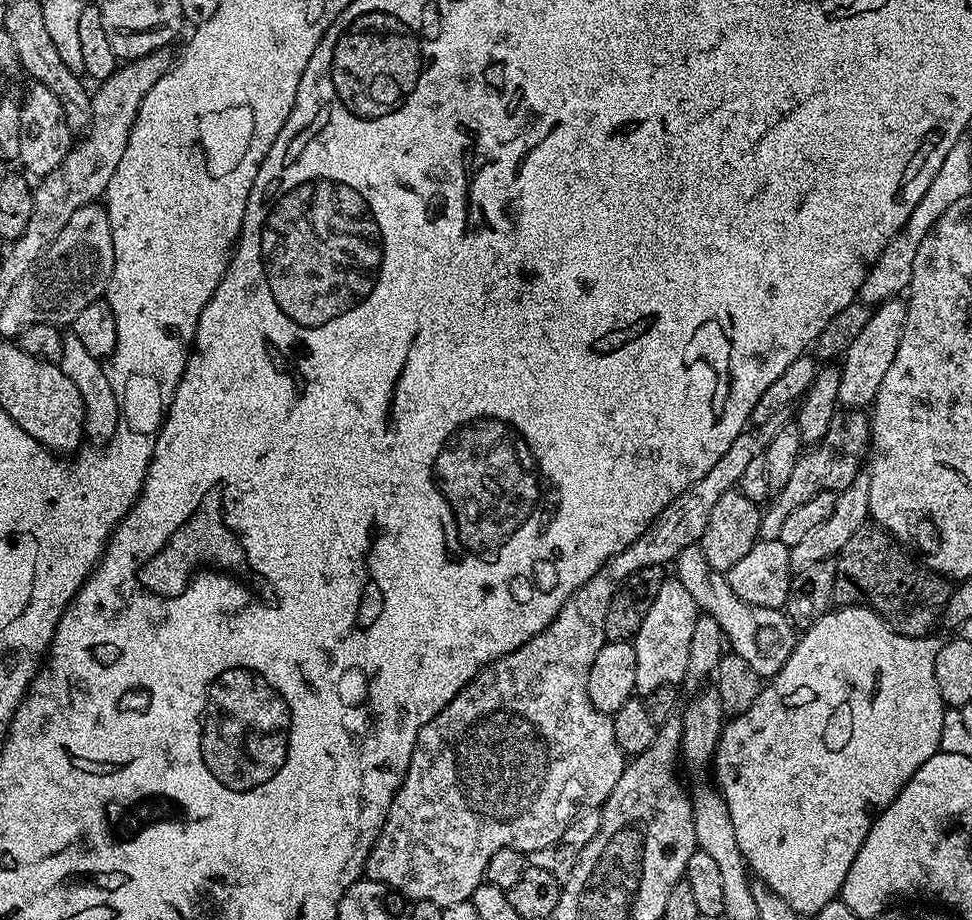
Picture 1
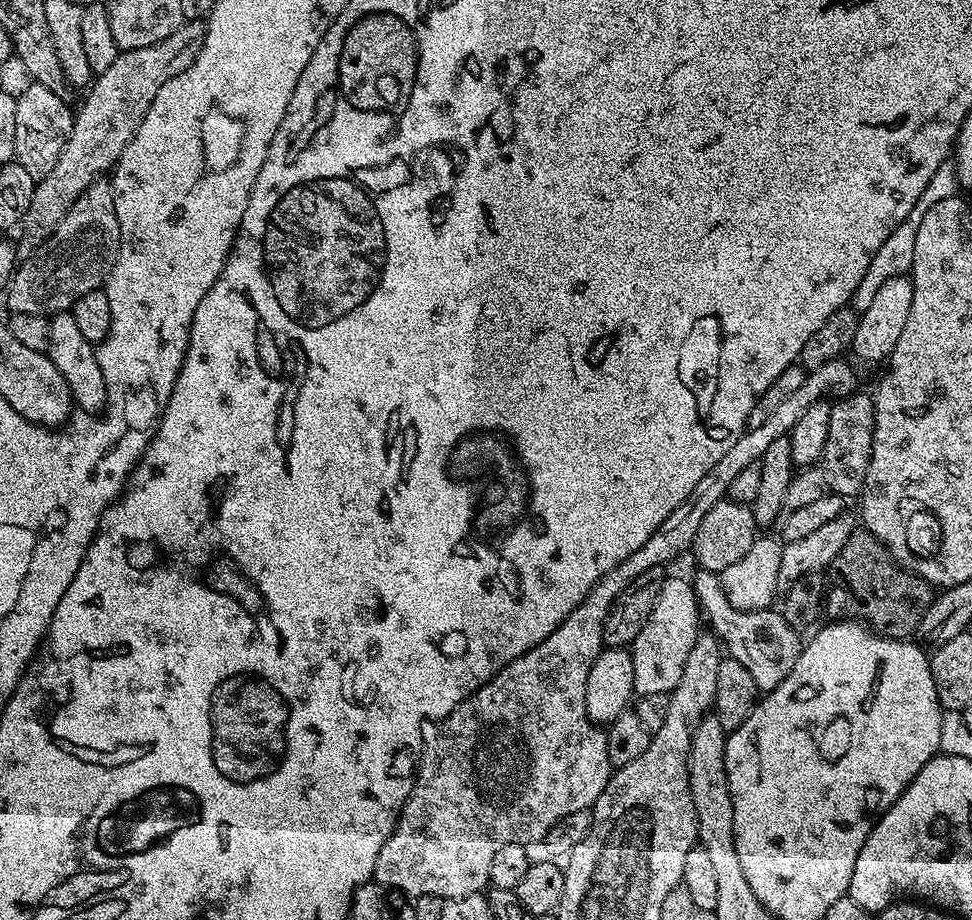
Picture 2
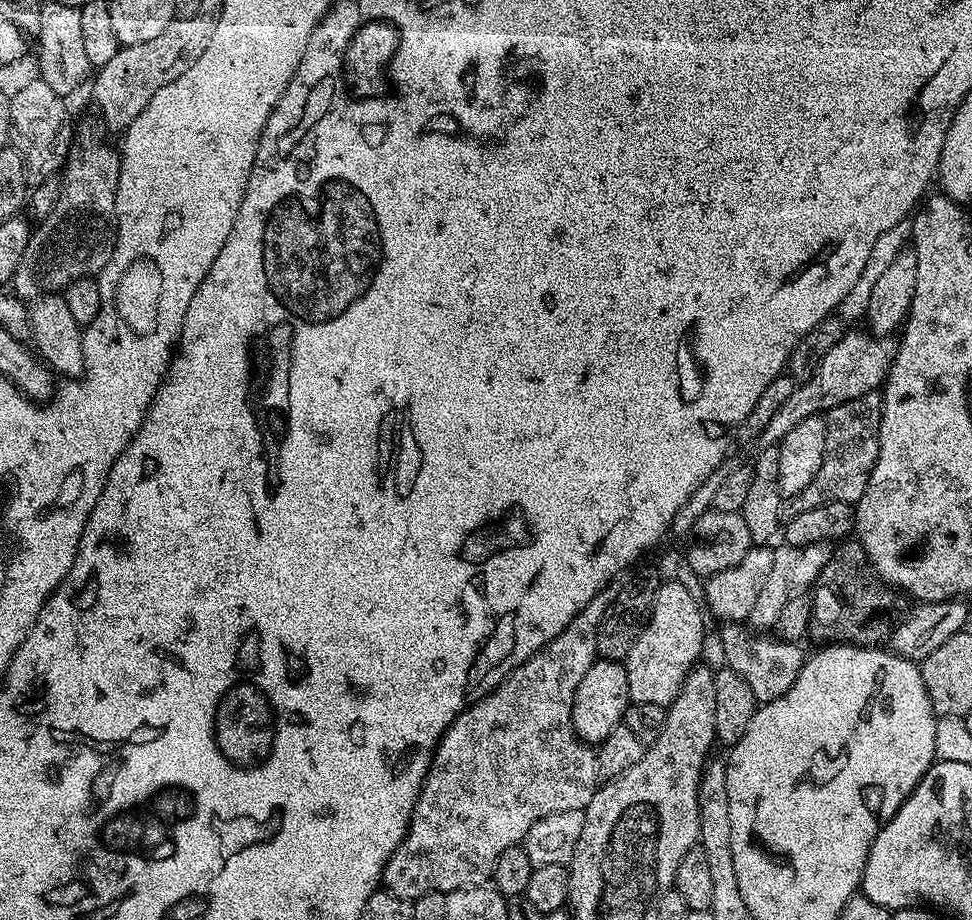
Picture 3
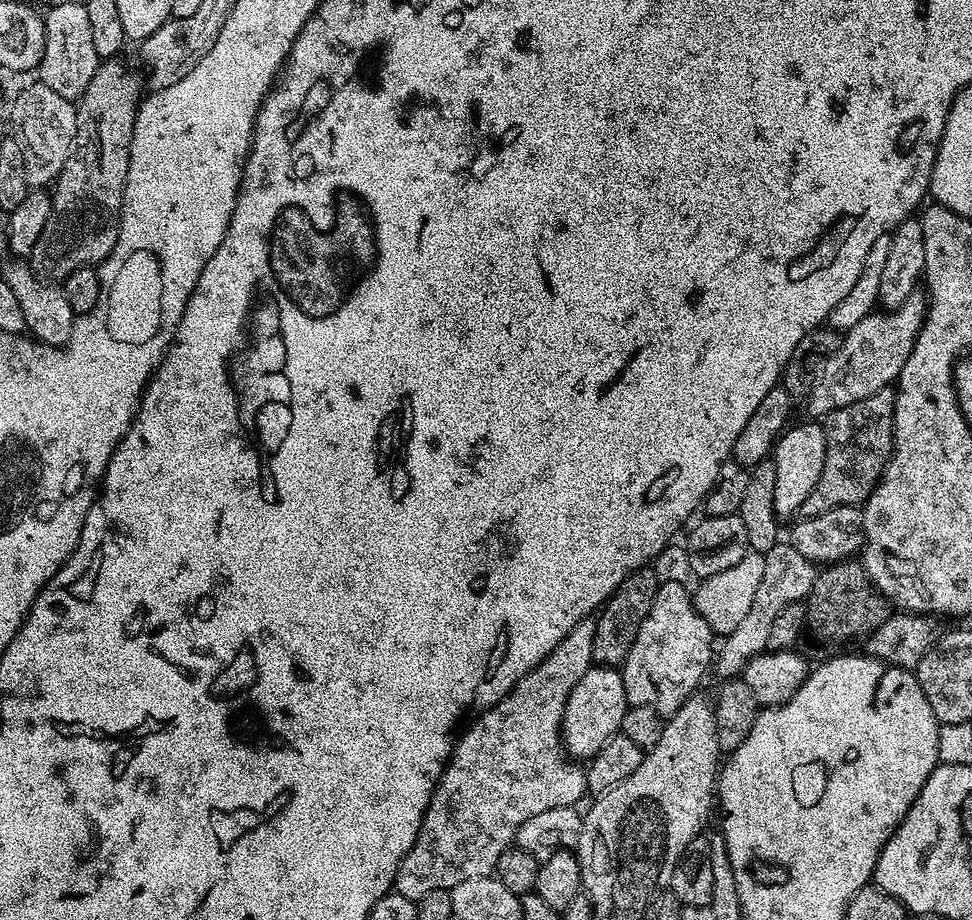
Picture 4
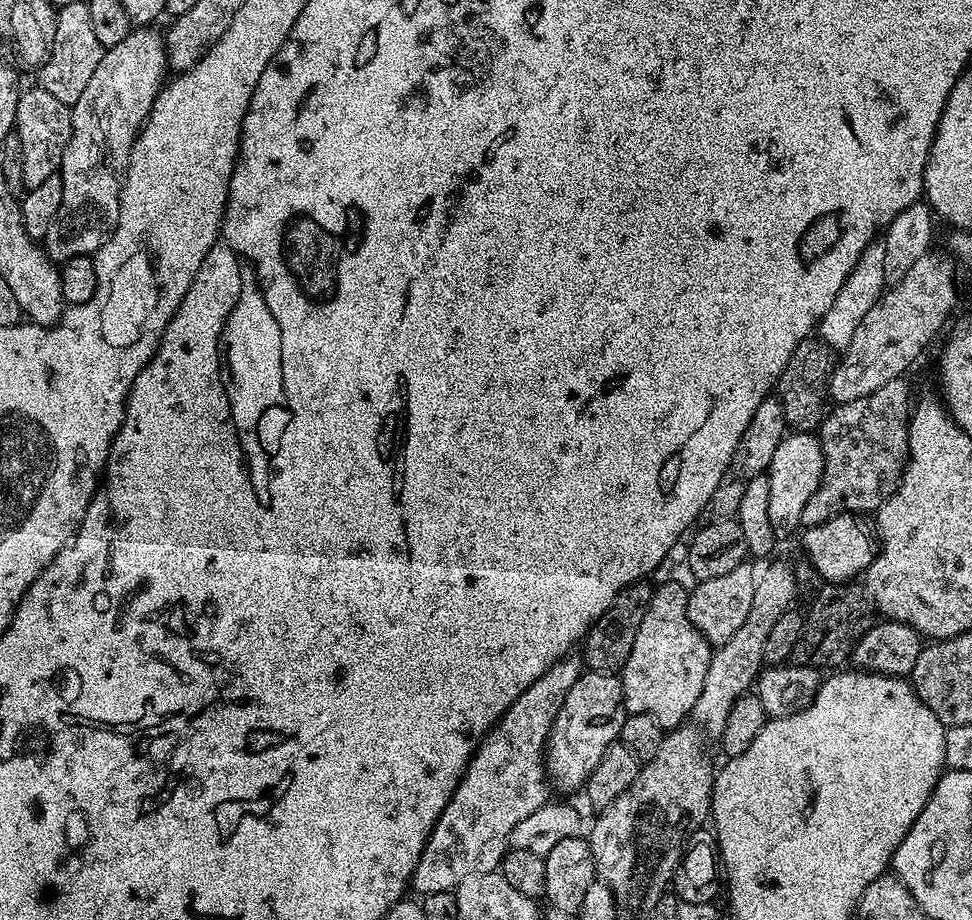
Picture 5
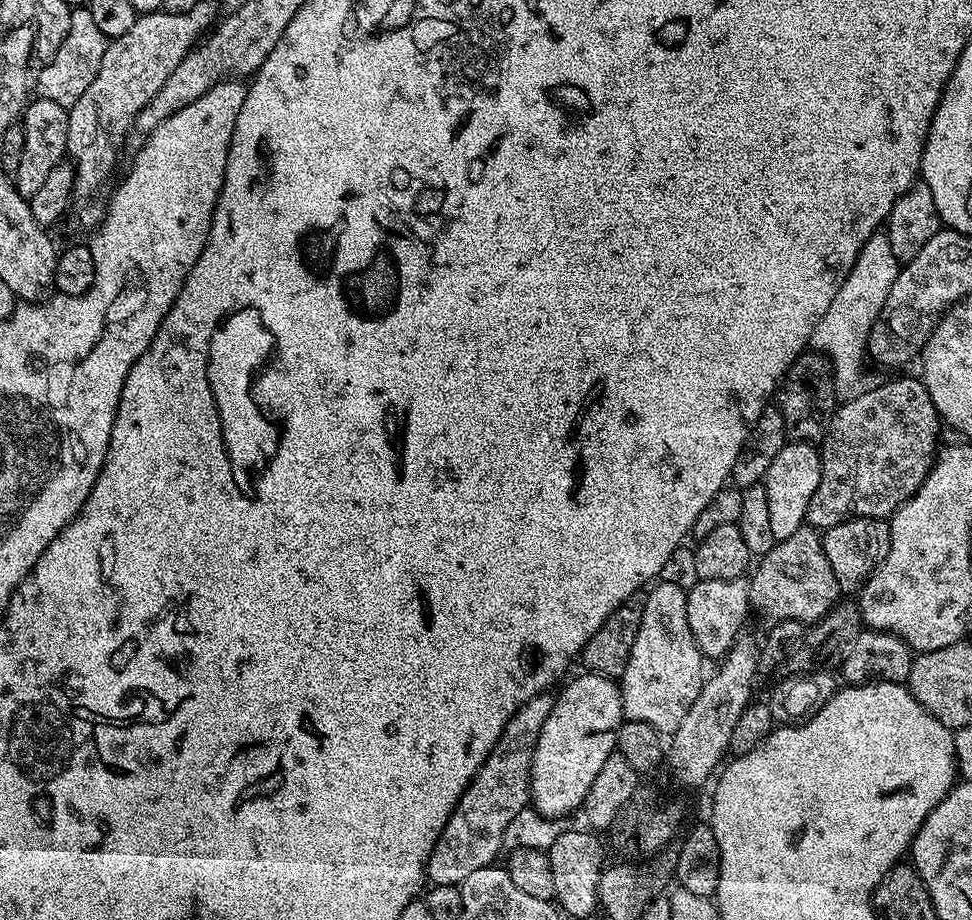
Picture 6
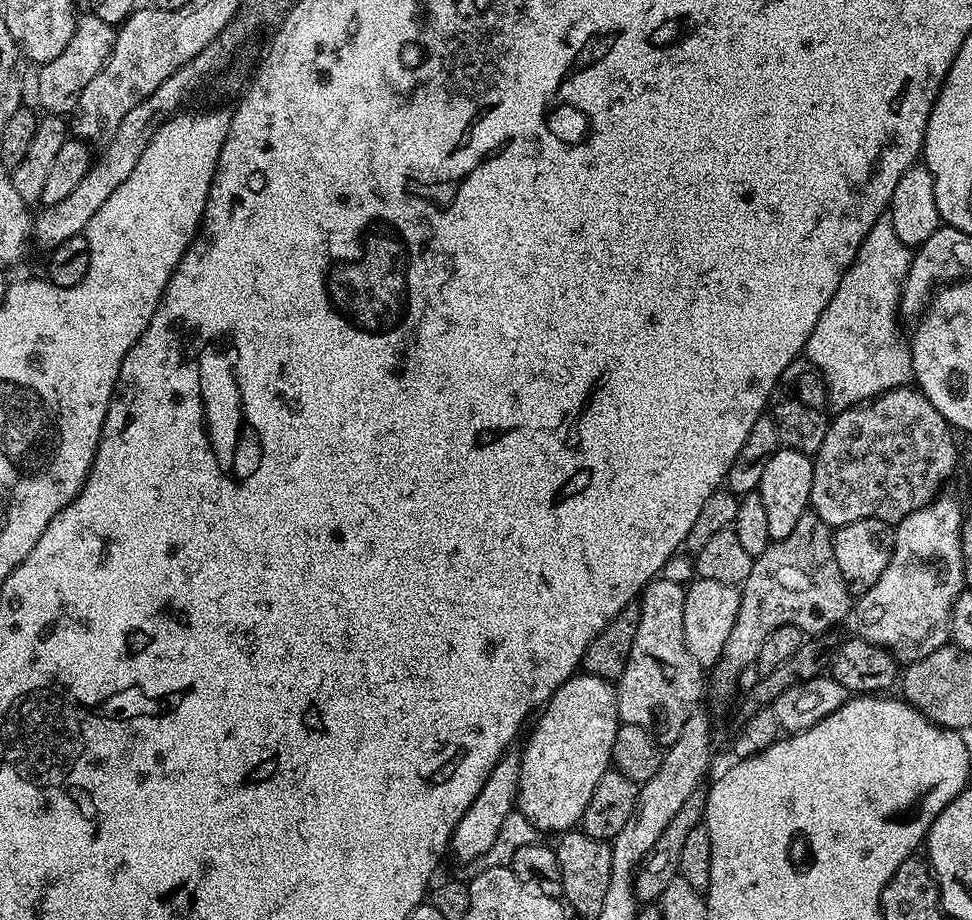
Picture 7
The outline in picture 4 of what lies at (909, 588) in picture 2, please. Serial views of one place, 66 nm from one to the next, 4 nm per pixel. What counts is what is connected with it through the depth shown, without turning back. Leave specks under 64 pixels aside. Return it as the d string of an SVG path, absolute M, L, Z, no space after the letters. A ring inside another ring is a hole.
M849 558L827 565L817 575L812 595L807 597L802 652L809 661L823 662L841 655L851 644L866 642L890 614L890 601L873 585L863 563Z

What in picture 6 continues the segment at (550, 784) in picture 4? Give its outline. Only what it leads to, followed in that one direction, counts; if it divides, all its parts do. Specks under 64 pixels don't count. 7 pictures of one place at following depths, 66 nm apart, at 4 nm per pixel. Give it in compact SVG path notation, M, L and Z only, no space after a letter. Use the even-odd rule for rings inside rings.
M548 694L530 698L530 702L523 704L510 718L510 722L506 722L494 750L490 750L486 762L482 762L478 774L462 794L458 806L450 814L446 826L430 854L426 876L432 884L455 884L459 886L463 880L470 878L470 874L474 874L474 870L482 870L497 863L496 855L501 855L506 826L510 826L511 820L523 808L529 807L534 746L538 742L538 734L542 734L542 725L546 723L546 718L550 715L552 701L553 697Z

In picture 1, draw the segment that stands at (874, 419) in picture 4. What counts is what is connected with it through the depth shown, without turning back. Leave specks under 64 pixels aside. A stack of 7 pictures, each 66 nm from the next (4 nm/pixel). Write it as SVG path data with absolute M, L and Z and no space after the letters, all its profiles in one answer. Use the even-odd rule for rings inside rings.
M848 410L838 414L830 422L830 430L826 430L823 438L809 447L796 459L794 472L782 486L767 501L760 518L760 539L778 540L782 530L782 522L794 506L802 506L806 498L819 492L839 493L840 489L851 484L853 476L857 475L856 463L860 460L860 451L867 449L870 444L870 416L864 410Z

